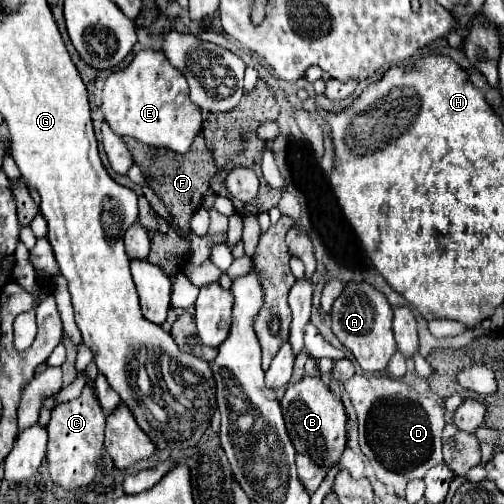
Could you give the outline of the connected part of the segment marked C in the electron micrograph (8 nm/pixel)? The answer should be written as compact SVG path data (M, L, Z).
M85 385L83 395L57 405L51 413L51 421L47 425L49 441L47 441L47 471L55 485L65 491L77 491L89 487L101 467L103 457L103 433L105 433L105 413L95 397L93 385Z

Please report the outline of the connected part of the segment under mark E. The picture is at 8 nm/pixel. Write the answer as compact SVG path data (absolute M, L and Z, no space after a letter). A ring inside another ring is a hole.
M139 51L133 61L117 73L111 73L101 93L105 121L119 137L135 137L151 147L165 147L175 153L187 153L197 137L203 117L189 99L185 77L175 69L161 51Z

